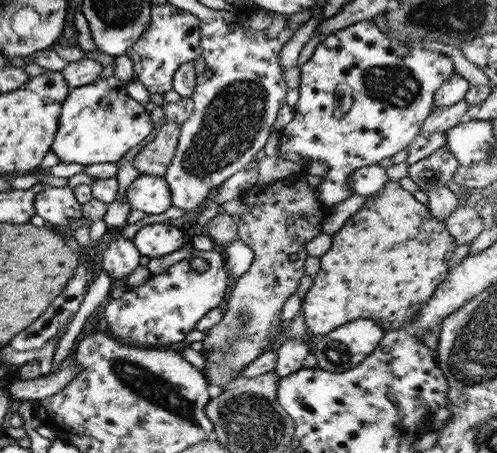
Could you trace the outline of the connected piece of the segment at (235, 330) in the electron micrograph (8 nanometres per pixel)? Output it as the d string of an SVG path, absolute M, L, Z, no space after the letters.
M303 173L268 185L256 183L241 193L240 201L249 211L236 218L238 239L254 250L253 263L233 287L221 321L206 332L202 341L205 351L201 353L207 360L203 374L207 376L209 385L215 383L219 387L231 385L231 380L237 374L241 375L245 366L255 361L264 351L274 347L277 335L286 325L280 317L283 304L297 291L299 281L306 275L305 259L310 255L307 254L305 245L315 236L323 234L323 221L330 212L330 207L319 200L317 186L310 185Z

